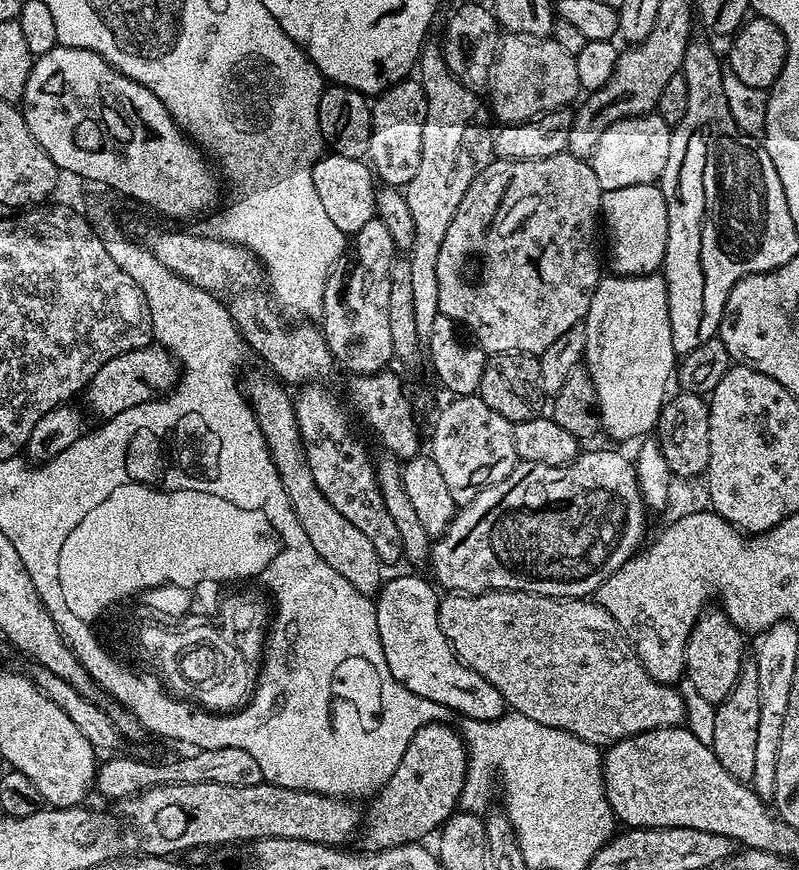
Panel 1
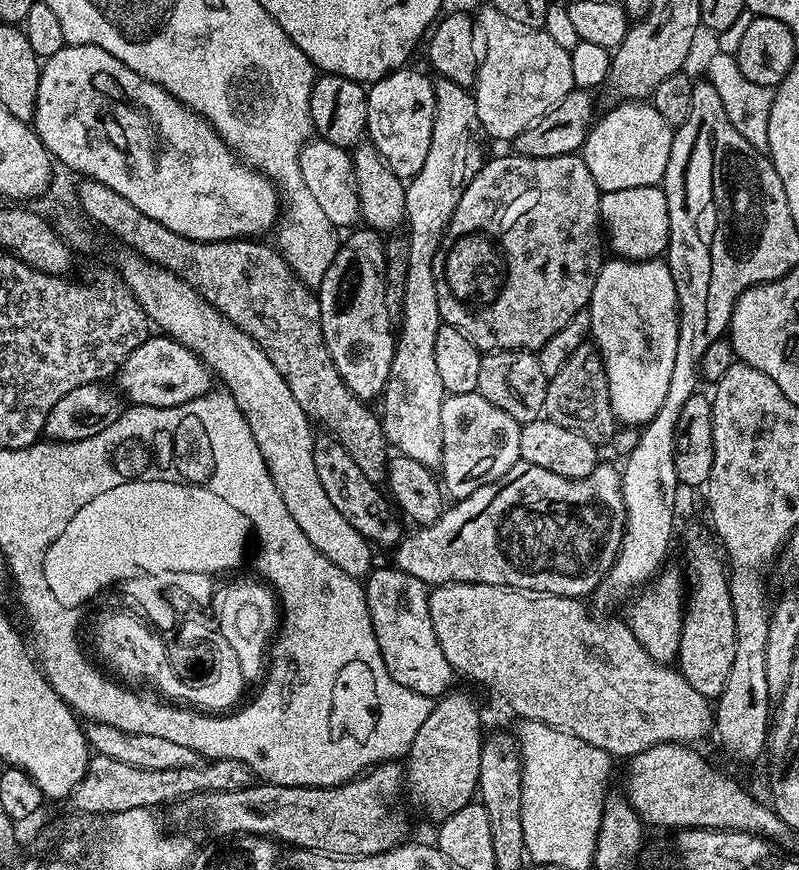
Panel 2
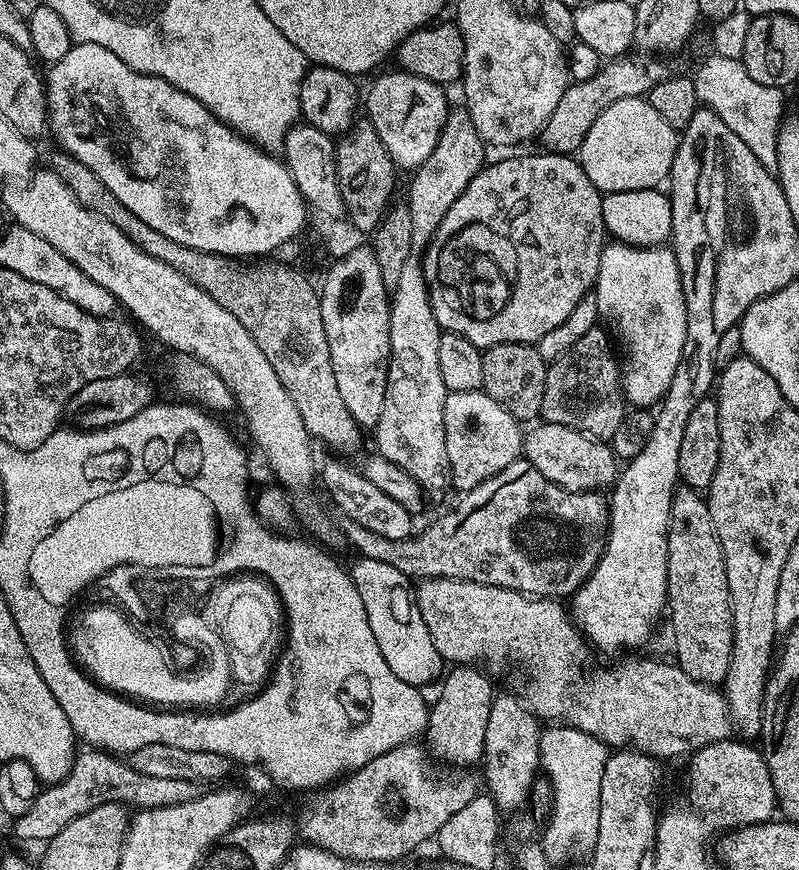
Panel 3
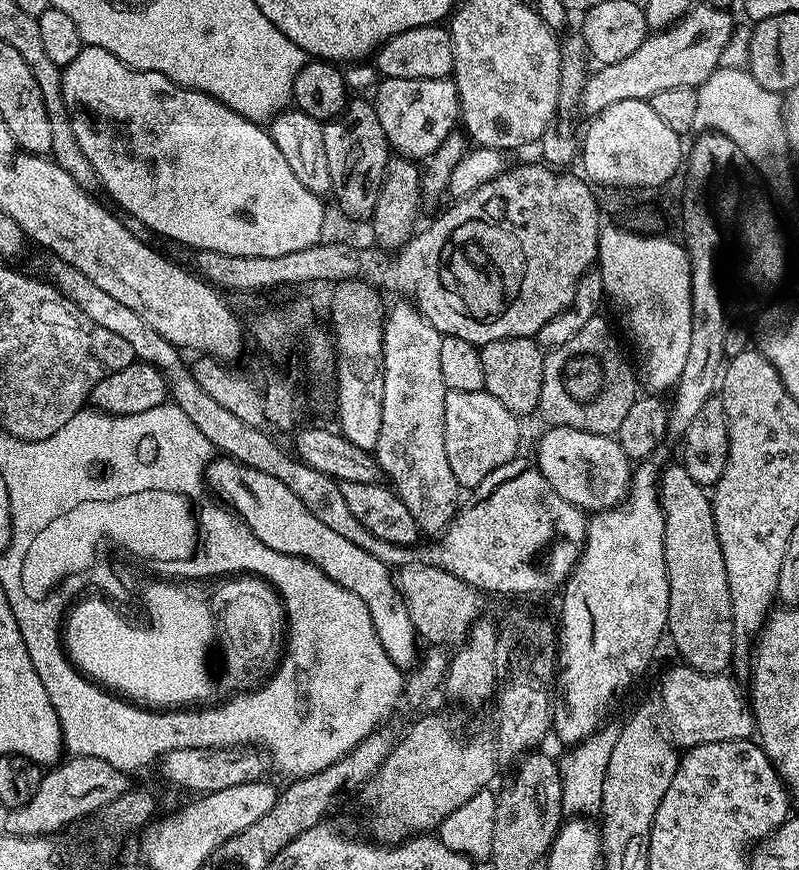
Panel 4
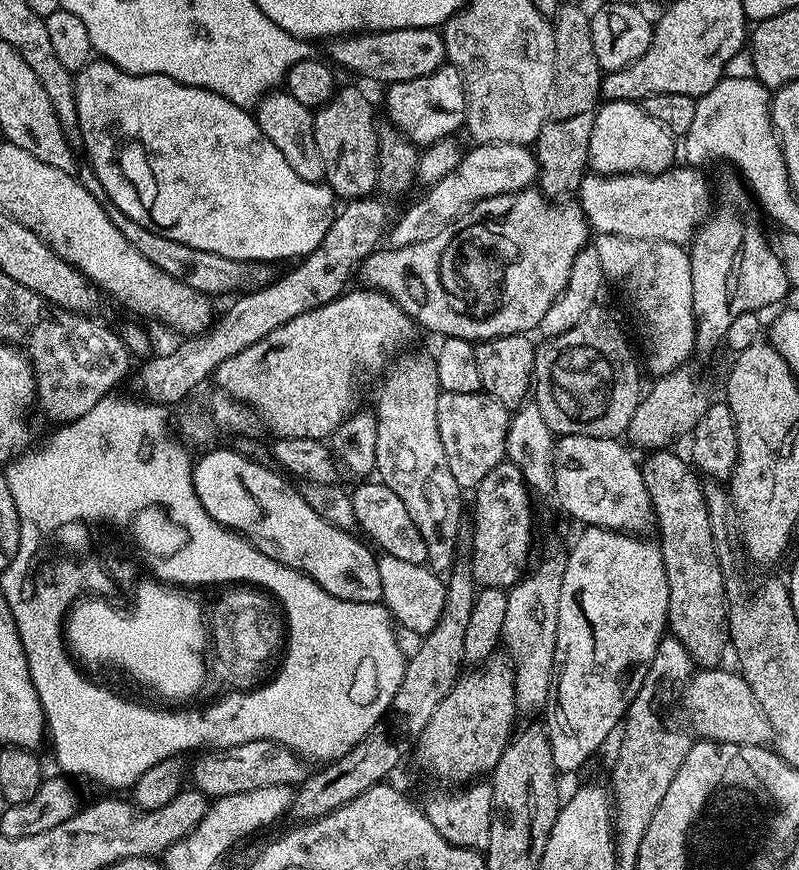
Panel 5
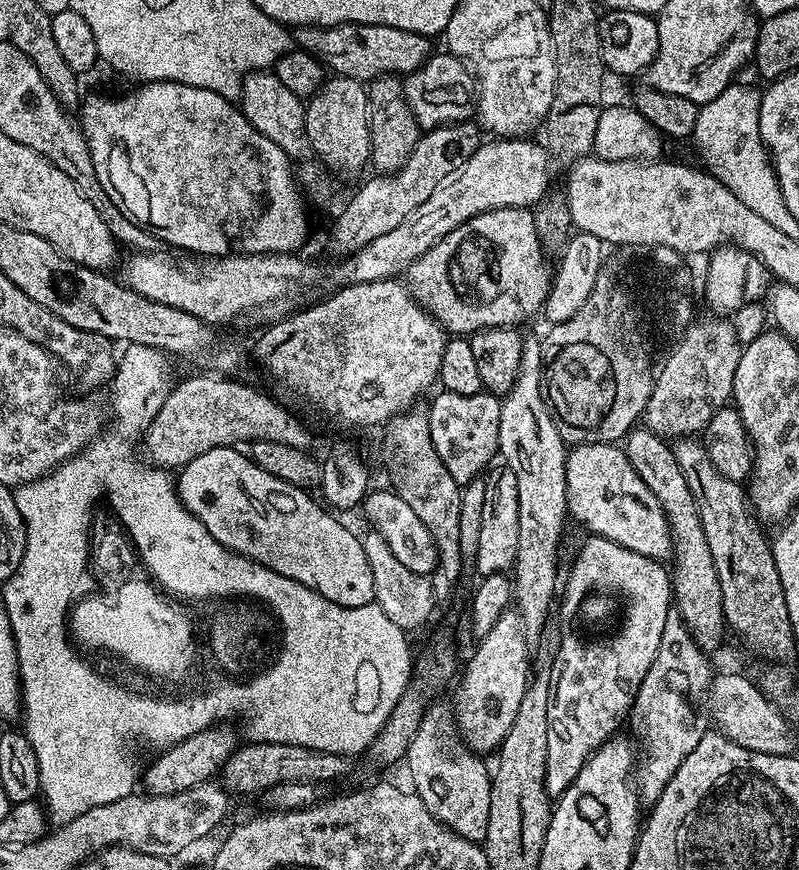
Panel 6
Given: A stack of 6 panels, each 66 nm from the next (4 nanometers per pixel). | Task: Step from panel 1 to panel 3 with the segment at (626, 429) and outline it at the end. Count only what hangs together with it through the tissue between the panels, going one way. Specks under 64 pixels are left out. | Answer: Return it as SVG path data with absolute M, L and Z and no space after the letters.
M619 242L605 243L594 295L600 320L606 325L622 361L625 401L640 410L659 405L670 382L674 382L674 370L678 370L678 362L682 358L682 346L686 346L686 298L683 296L682 274L671 247L635 248Z

